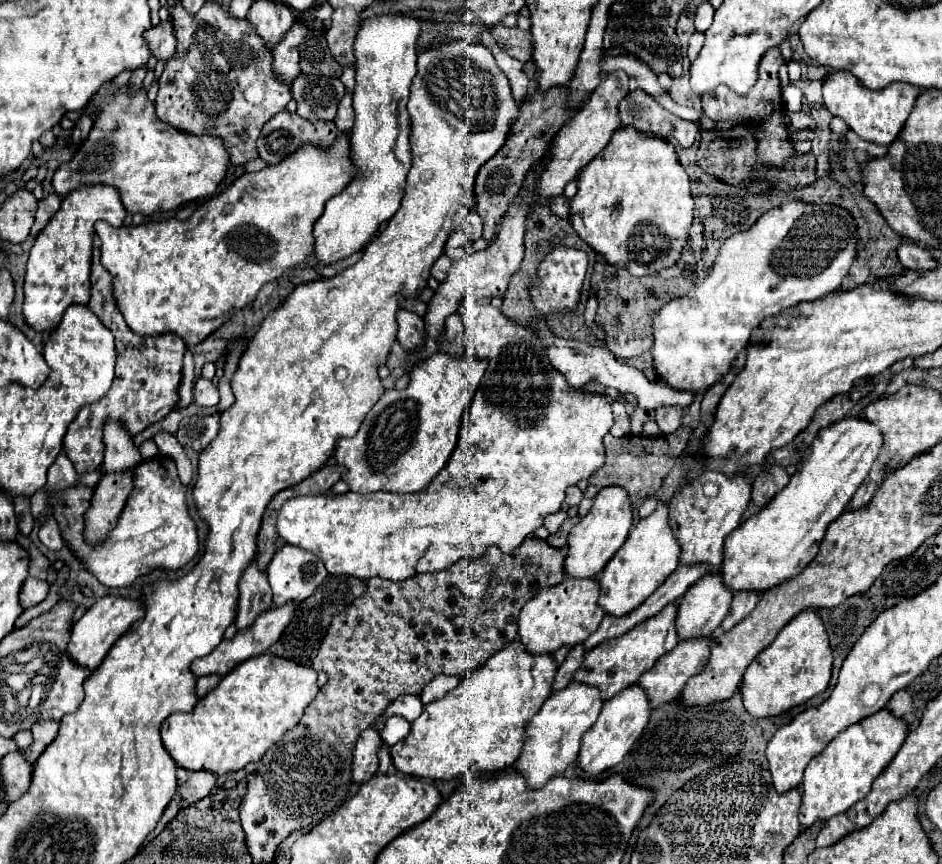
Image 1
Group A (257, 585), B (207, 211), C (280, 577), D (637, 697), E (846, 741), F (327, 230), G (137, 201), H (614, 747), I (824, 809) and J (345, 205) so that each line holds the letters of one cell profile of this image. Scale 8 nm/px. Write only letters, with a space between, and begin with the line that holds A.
A
B
C
D H
E I
F J
G

